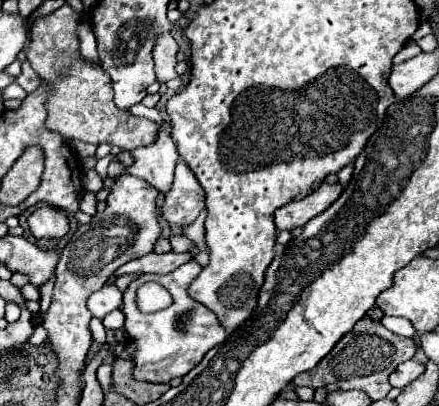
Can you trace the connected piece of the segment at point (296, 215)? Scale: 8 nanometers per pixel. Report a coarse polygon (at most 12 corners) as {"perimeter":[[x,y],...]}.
{"perimeter":[[324,182],[310,196],[274,212],[278,230],[294,230],[340,196],[340,184]]}

